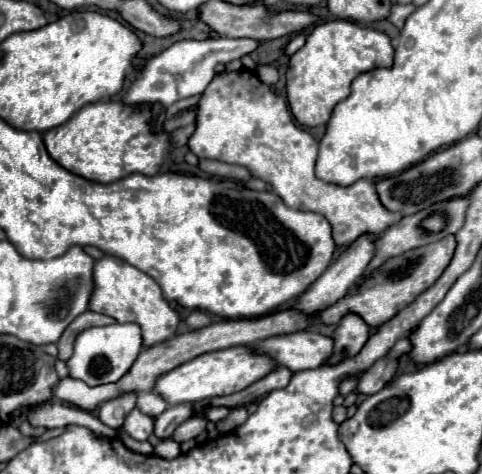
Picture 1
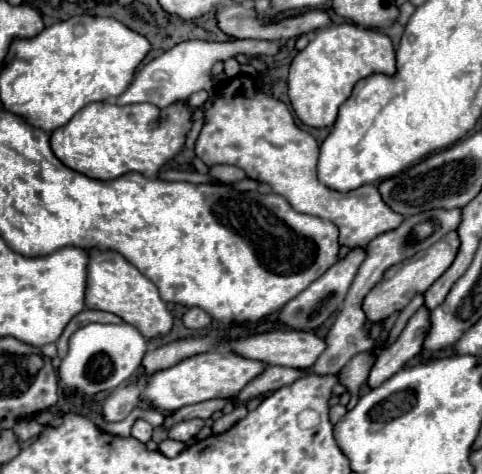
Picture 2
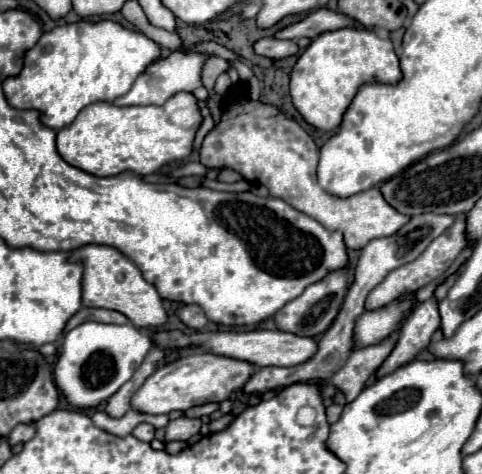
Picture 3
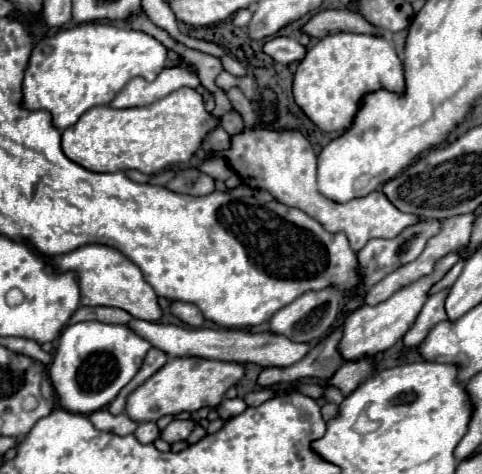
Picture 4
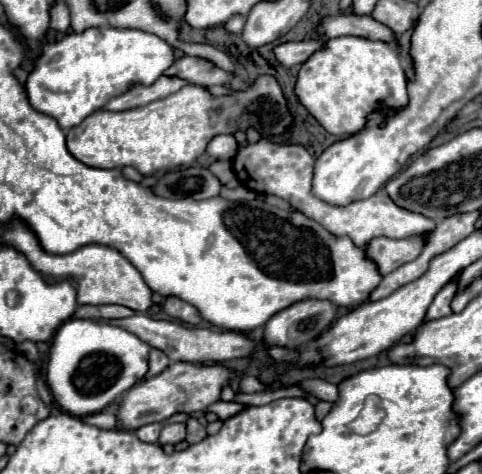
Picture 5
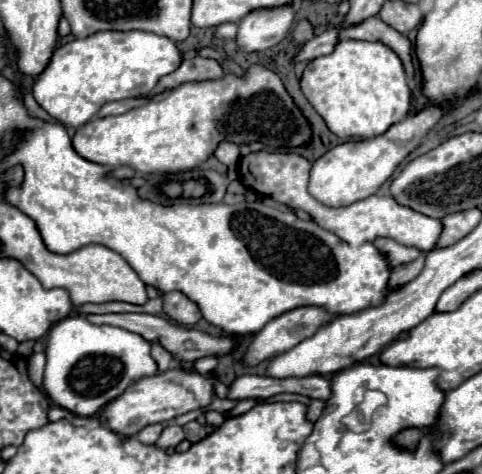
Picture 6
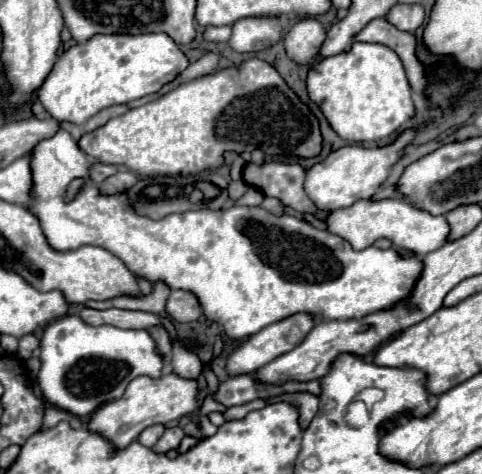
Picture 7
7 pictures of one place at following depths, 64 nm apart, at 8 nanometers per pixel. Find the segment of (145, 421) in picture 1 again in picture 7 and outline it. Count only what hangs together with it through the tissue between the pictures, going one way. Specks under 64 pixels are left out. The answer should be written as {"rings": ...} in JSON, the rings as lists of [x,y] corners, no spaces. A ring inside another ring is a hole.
{"rings":[[[156,424],[156,426],[150,426],[150,428],[146,428],[140,436],[138,436],[138,442],[140,444],[144,444],[144,446],[148,446],[148,448],[152,448],[154,444],[156,444],[156,440],[164,434],[164,426],[162,424]]]}

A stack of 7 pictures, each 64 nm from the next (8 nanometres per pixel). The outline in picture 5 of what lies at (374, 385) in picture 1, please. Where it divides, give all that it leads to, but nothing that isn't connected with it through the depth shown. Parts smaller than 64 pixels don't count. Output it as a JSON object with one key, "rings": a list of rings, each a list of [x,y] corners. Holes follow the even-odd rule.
{"rings":[[[456,282],[446,284],[446,286],[436,294],[436,298],[432,300],[432,304],[428,306],[428,312],[426,312],[426,316],[424,316],[424,322],[450,316],[450,314],[452,314],[452,310],[450,310],[450,300],[452,300],[454,292],[456,292]]]}

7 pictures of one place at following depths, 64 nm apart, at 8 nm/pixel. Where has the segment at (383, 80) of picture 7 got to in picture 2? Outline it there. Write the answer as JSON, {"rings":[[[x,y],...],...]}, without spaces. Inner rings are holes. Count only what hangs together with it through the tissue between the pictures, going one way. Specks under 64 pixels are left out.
{"rings":[[[330,24],[314,32],[314,38],[296,54],[288,74],[288,96],[296,116],[312,128],[332,126],[340,104],[350,96],[354,84],[374,72],[394,74],[392,40],[372,28],[356,24]]]}

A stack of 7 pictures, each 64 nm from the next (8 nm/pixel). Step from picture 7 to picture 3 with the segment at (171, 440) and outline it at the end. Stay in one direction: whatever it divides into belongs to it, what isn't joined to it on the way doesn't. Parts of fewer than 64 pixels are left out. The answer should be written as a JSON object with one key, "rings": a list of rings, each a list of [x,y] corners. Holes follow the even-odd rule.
{"rings":[[[198,418],[170,420],[170,424],[166,426],[166,440],[188,440],[200,432],[200,424],[202,422]]]}

